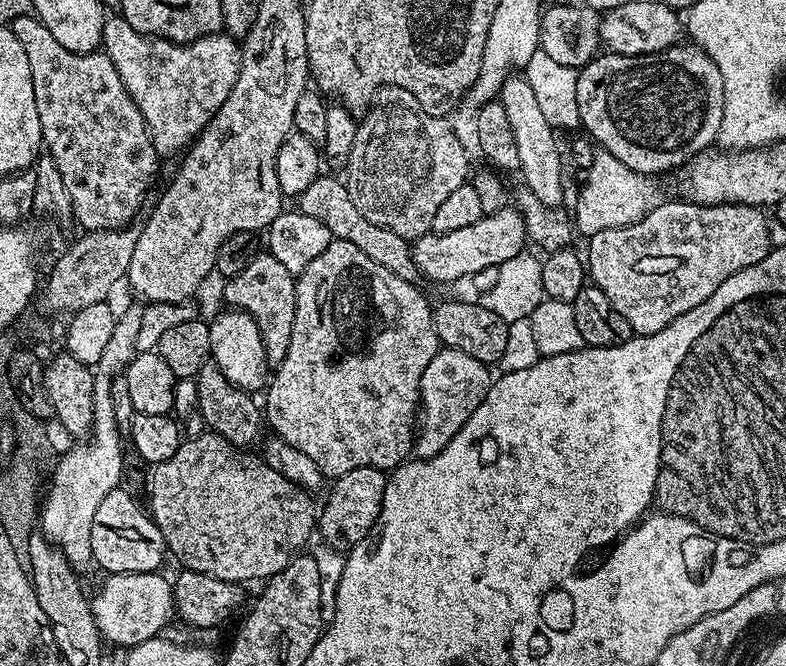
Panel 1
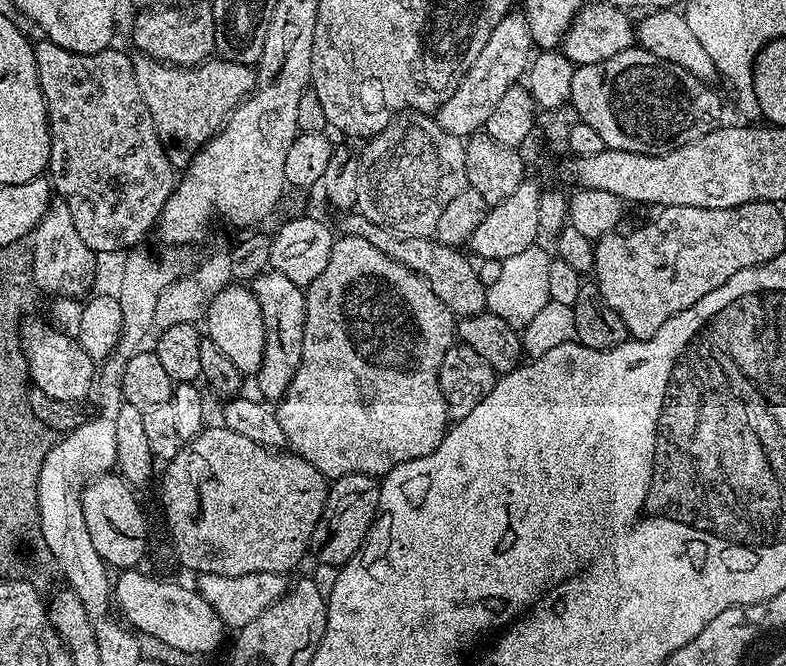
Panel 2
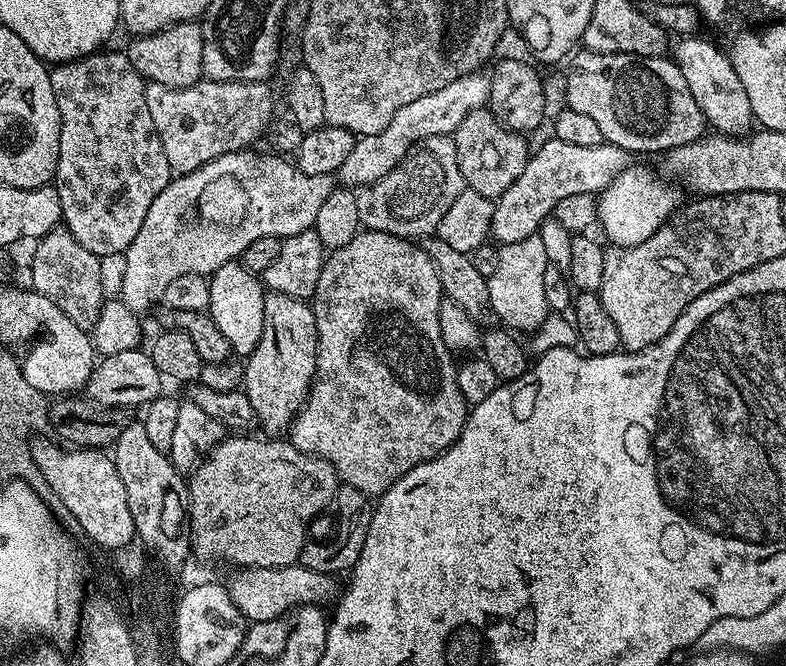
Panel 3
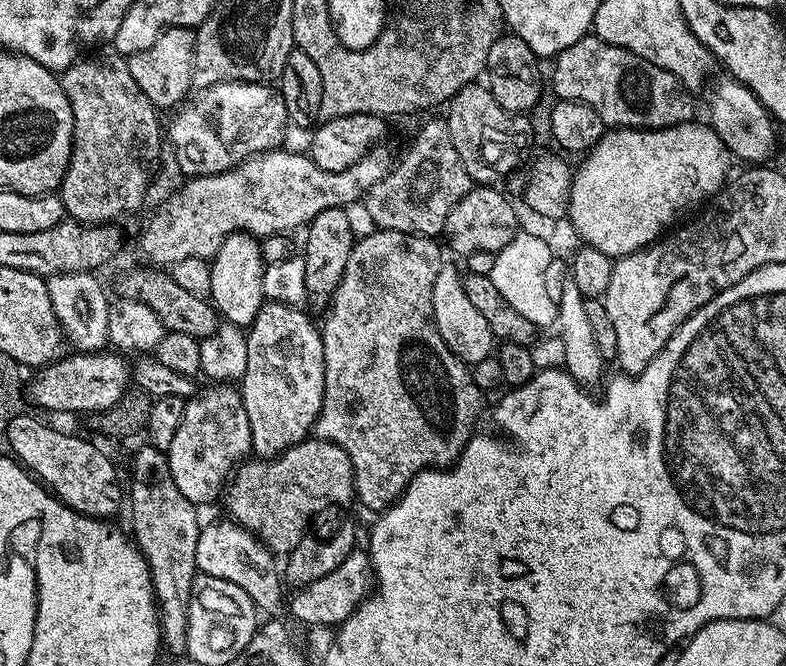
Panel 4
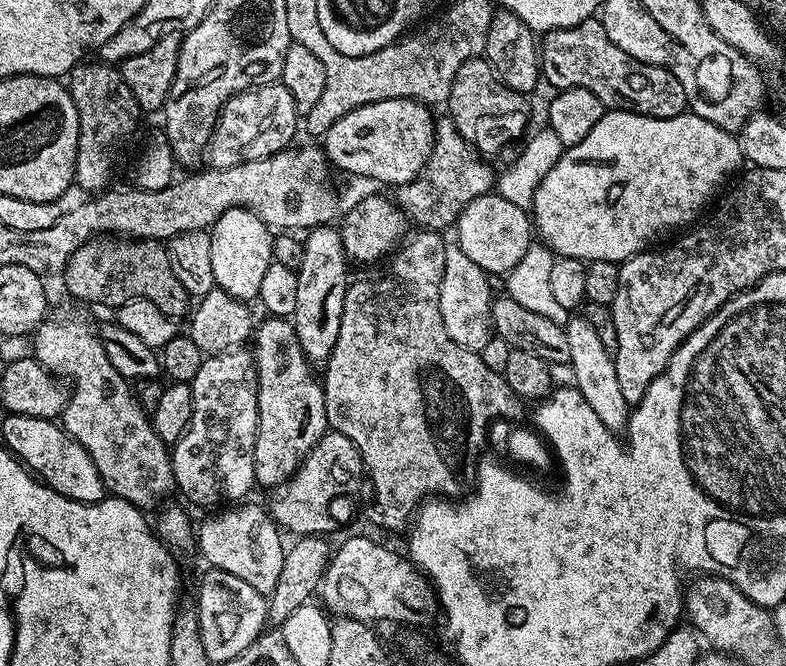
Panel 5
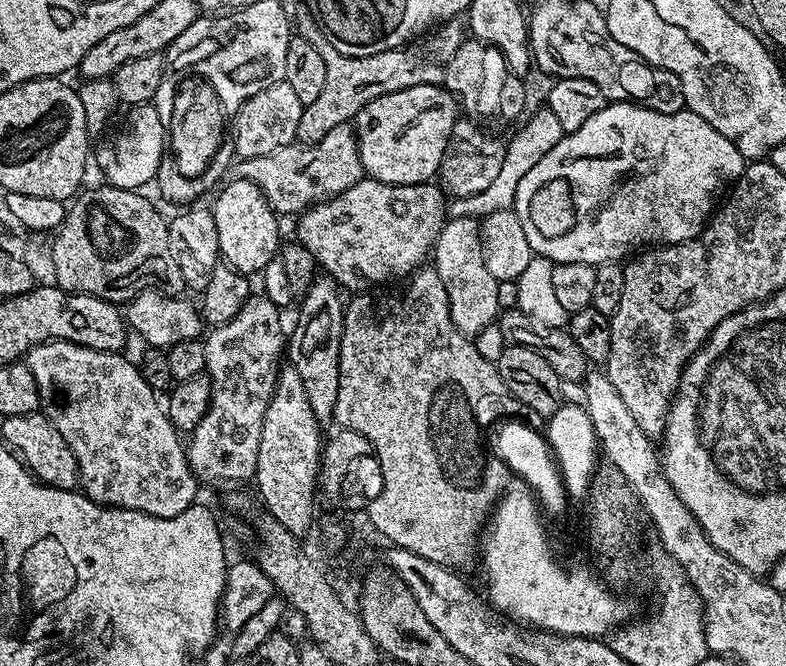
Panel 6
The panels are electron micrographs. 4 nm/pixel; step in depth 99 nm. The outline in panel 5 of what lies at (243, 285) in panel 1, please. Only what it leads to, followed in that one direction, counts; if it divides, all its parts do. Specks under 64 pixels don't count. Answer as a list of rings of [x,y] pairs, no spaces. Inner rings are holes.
[[[264,318],[254,332],[256,389],[258,390],[258,434],[254,442],[254,474],[259,487],[275,490],[286,483],[300,468],[301,462],[314,450],[316,443],[329,431],[324,405],[324,386],[298,342],[296,325],[288,318]]]

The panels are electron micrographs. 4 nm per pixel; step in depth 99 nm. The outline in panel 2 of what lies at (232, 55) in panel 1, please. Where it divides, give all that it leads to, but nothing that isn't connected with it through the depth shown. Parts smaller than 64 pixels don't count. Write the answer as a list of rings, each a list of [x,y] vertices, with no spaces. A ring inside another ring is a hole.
[[[140,54],[132,65],[146,110],[150,110],[150,118],[154,118],[160,141],[176,170],[188,167],[192,157],[216,137],[232,111],[256,88],[256,73],[249,65],[219,58],[209,58],[195,68],[177,68]]]

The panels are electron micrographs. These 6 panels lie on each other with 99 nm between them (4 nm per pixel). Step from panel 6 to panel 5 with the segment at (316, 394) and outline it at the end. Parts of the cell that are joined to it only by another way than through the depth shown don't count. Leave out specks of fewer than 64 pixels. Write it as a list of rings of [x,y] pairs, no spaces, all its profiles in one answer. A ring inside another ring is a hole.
[[[321,226],[311,229],[303,237],[302,266],[296,269],[298,278],[298,299],[294,305],[294,314],[290,318],[296,325],[298,342],[302,342],[302,350],[308,361],[314,366],[327,365],[330,354],[334,350],[334,342],[338,342],[338,334],[342,330],[342,306],[346,306],[346,290],[350,283],[348,268],[350,261],[344,254],[344,243],[340,237],[340,229],[336,226]]]

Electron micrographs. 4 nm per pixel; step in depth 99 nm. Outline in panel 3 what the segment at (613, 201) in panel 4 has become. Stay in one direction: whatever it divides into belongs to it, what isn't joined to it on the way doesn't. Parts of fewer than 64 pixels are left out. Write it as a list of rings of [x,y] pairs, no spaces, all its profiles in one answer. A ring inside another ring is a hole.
[[[629,166],[617,174],[609,182],[607,188],[599,193],[596,215],[599,227],[604,227],[605,234],[612,239],[611,243],[621,248],[629,248],[630,246],[638,246],[638,242],[646,242],[646,238],[650,238],[650,234],[654,234],[663,224],[668,223],[677,208],[676,192],[670,185],[663,184],[648,168]]]

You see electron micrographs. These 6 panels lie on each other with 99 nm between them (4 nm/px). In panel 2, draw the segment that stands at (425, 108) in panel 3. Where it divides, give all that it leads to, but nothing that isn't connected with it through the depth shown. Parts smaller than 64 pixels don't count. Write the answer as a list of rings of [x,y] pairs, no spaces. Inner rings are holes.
[[[509,11],[508,15],[502,18],[502,22],[494,26],[494,34],[490,34],[490,42],[482,46],[482,54],[478,54],[474,66],[470,66],[467,74],[452,89],[450,98],[446,98],[444,103],[435,109],[436,123],[442,126],[442,130],[461,138],[479,133],[490,118],[490,114],[494,114],[494,106],[498,106],[502,94],[506,94],[506,90],[517,87],[519,80],[516,79],[519,76],[521,79],[525,75],[533,52],[530,26],[526,22],[523,11]]]

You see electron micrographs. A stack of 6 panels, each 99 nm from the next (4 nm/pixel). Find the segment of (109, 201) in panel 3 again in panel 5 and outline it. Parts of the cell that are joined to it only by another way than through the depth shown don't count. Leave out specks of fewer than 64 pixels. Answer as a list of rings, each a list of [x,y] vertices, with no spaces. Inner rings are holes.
[[[81,62],[68,73],[66,87],[78,110],[78,154],[76,155],[75,187],[96,194],[109,187],[112,159],[116,147],[136,128],[136,119],[142,116],[130,86],[122,78],[119,67],[103,62]]]

